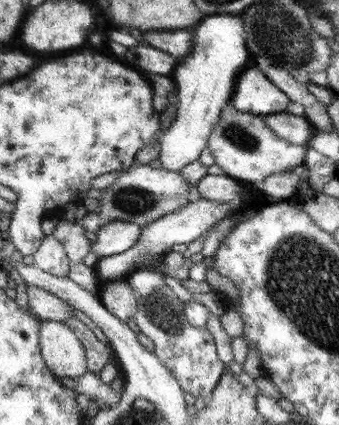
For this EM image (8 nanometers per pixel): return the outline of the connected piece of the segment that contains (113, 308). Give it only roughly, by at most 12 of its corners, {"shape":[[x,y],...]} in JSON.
{"shape":[[127,279],[103,284],[98,295],[122,322],[138,310]]}

